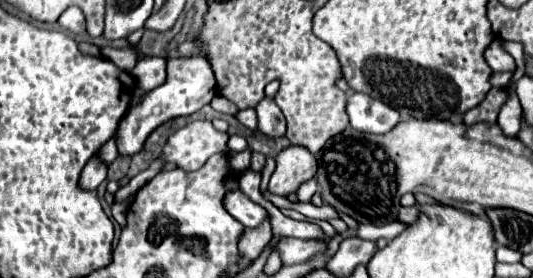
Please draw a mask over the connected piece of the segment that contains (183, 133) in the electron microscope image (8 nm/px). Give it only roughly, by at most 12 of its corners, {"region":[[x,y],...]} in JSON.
{"region":[[195,120],[167,138],[159,158],[185,172],[225,152],[229,136]]}

